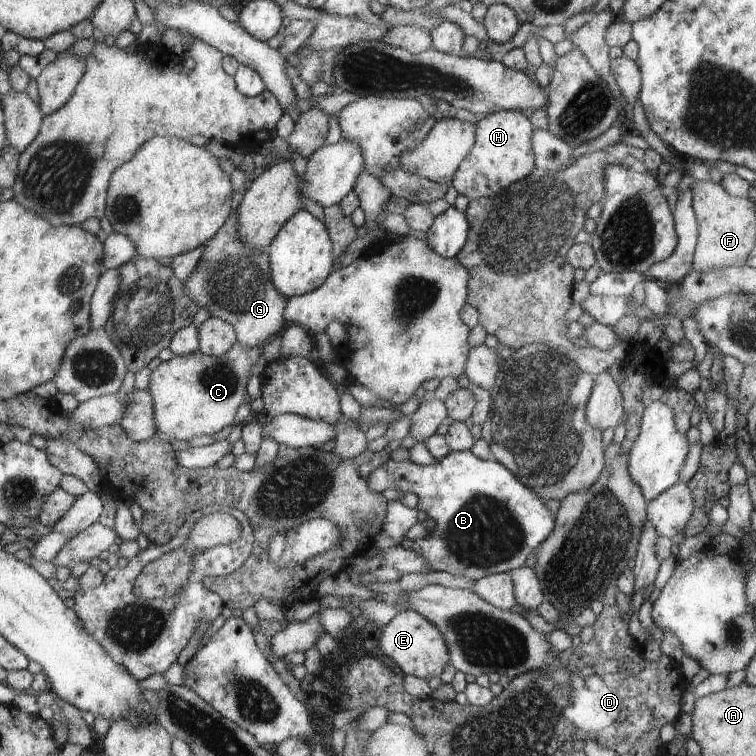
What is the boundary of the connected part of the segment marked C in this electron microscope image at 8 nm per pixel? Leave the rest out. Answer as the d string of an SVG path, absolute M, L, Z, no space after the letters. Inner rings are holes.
M237 342L229 353L220 357L197 351L162 361L152 372L147 388L153 396L157 433L188 441L194 440L194 436L222 434L227 426L236 426L234 418L238 418L238 408L246 403L246 394L250 394L247 384L252 376L251 369L262 354L262 347L246 348Z

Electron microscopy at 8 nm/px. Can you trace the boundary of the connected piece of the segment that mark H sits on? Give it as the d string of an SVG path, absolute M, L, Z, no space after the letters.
M520 110L492 112L488 116L479 117L476 126L476 145L469 157L461 163L451 183L451 186L458 191L458 195L468 197L470 201L496 196L516 182L529 178L530 172L534 171L532 124Z

